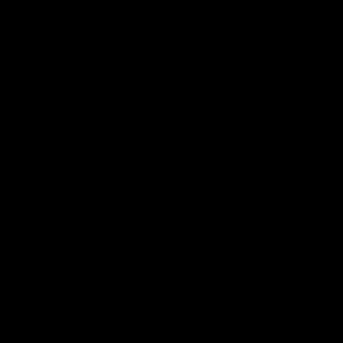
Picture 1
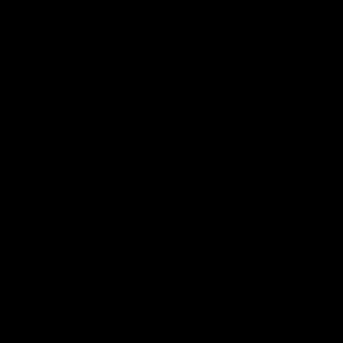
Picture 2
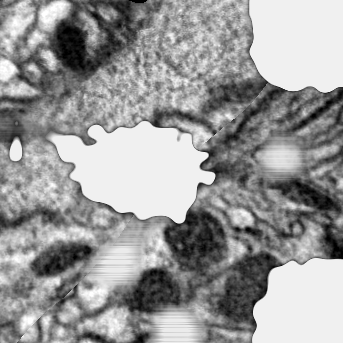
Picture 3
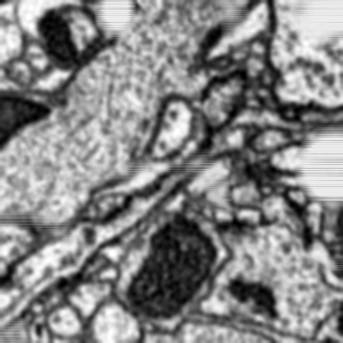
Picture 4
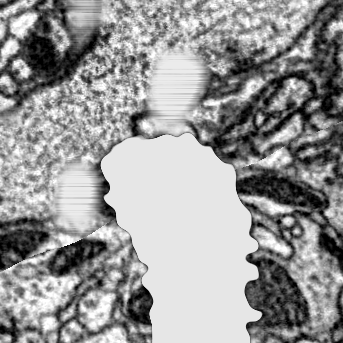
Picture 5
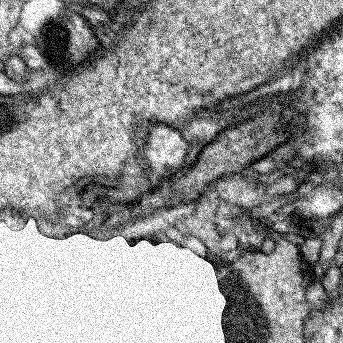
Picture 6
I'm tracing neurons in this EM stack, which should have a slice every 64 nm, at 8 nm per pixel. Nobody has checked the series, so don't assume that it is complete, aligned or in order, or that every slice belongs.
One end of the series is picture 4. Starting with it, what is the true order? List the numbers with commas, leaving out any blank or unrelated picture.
4, 6, 3, 5

